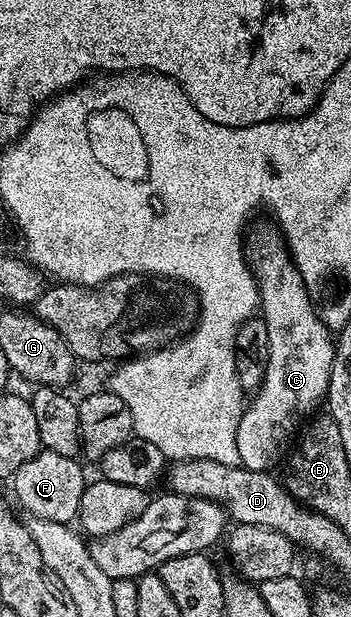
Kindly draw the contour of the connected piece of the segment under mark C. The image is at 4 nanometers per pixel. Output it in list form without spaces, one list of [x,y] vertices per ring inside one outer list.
[[[253,225],[246,234],[246,257],[253,274],[256,275],[256,286],[260,290],[260,316],[264,319],[269,333],[270,352],[268,353],[266,372],[263,382],[251,397],[249,404],[240,415],[238,435],[235,444],[238,456],[245,470],[262,471],[267,473],[287,457],[295,436],[301,426],[316,411],[319,402],[327,397],[330,372],[333,366],[335,343],[330,338],[331,331],[324,320],[315,312],[312,302],[308,299],[309,287],[304,285],[298,268],[292,262],[292,255],[288,253],[288,245],[284,242],[284,235],[275,225]]]

